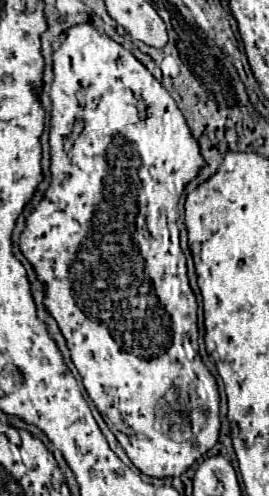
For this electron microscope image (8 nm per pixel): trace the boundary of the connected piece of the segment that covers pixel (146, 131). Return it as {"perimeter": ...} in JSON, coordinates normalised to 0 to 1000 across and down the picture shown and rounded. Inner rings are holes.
{"perimeter":[[[338,46],[279,50],[257,58],[242,87],[197,107],[197,143],[204,143],[204,159],[190,171],[197,224],[190,224],[190,268],[182,268],[197,357],[190,357],[190,373],[175,381],[167,401],[100,438],[93,466],[78,470],[78,482],[71,482],[78,510],[108,522],[108,530],[130,538],[145,563],[167,571],[167,619],[204,639],[234,679],[249,683],[264,724],[309,760],[309,776],[316,776],[323,796],[346,804],[353,821],[368,825],[398,861],[420,869],[420,877],[435,881],[435,889],[465,905],[472,921],[494,929],[494,938],[524,954],[539,954],[554,962],[591,962],[591,966],[658,962],[658,958],[688,954],[747,917],[762,917],[814,885],[814,788],[807,788],[799,760],[755,736],[755,724],[740,716],[740,696],[732,696],[736,611],[703,571],[695,571],[688,514],[665,502],[665,462],[651,454],[665,397],[673,397],[688,373],[717,357],[732,357],[732,349],[762,325],[747,317],[740,292],[717,280],[717,272],[688,248],[688,236],[673,232],[651,200],[532,135],[532,127],[517,127],[487,111],[487,103],[472,103],[457,91],[405,79],[390,67],[368,67]],[[494,188],[509,188],[517,200],[546,212],[539,228],[524,228],[517,216],[487,204]]]}

